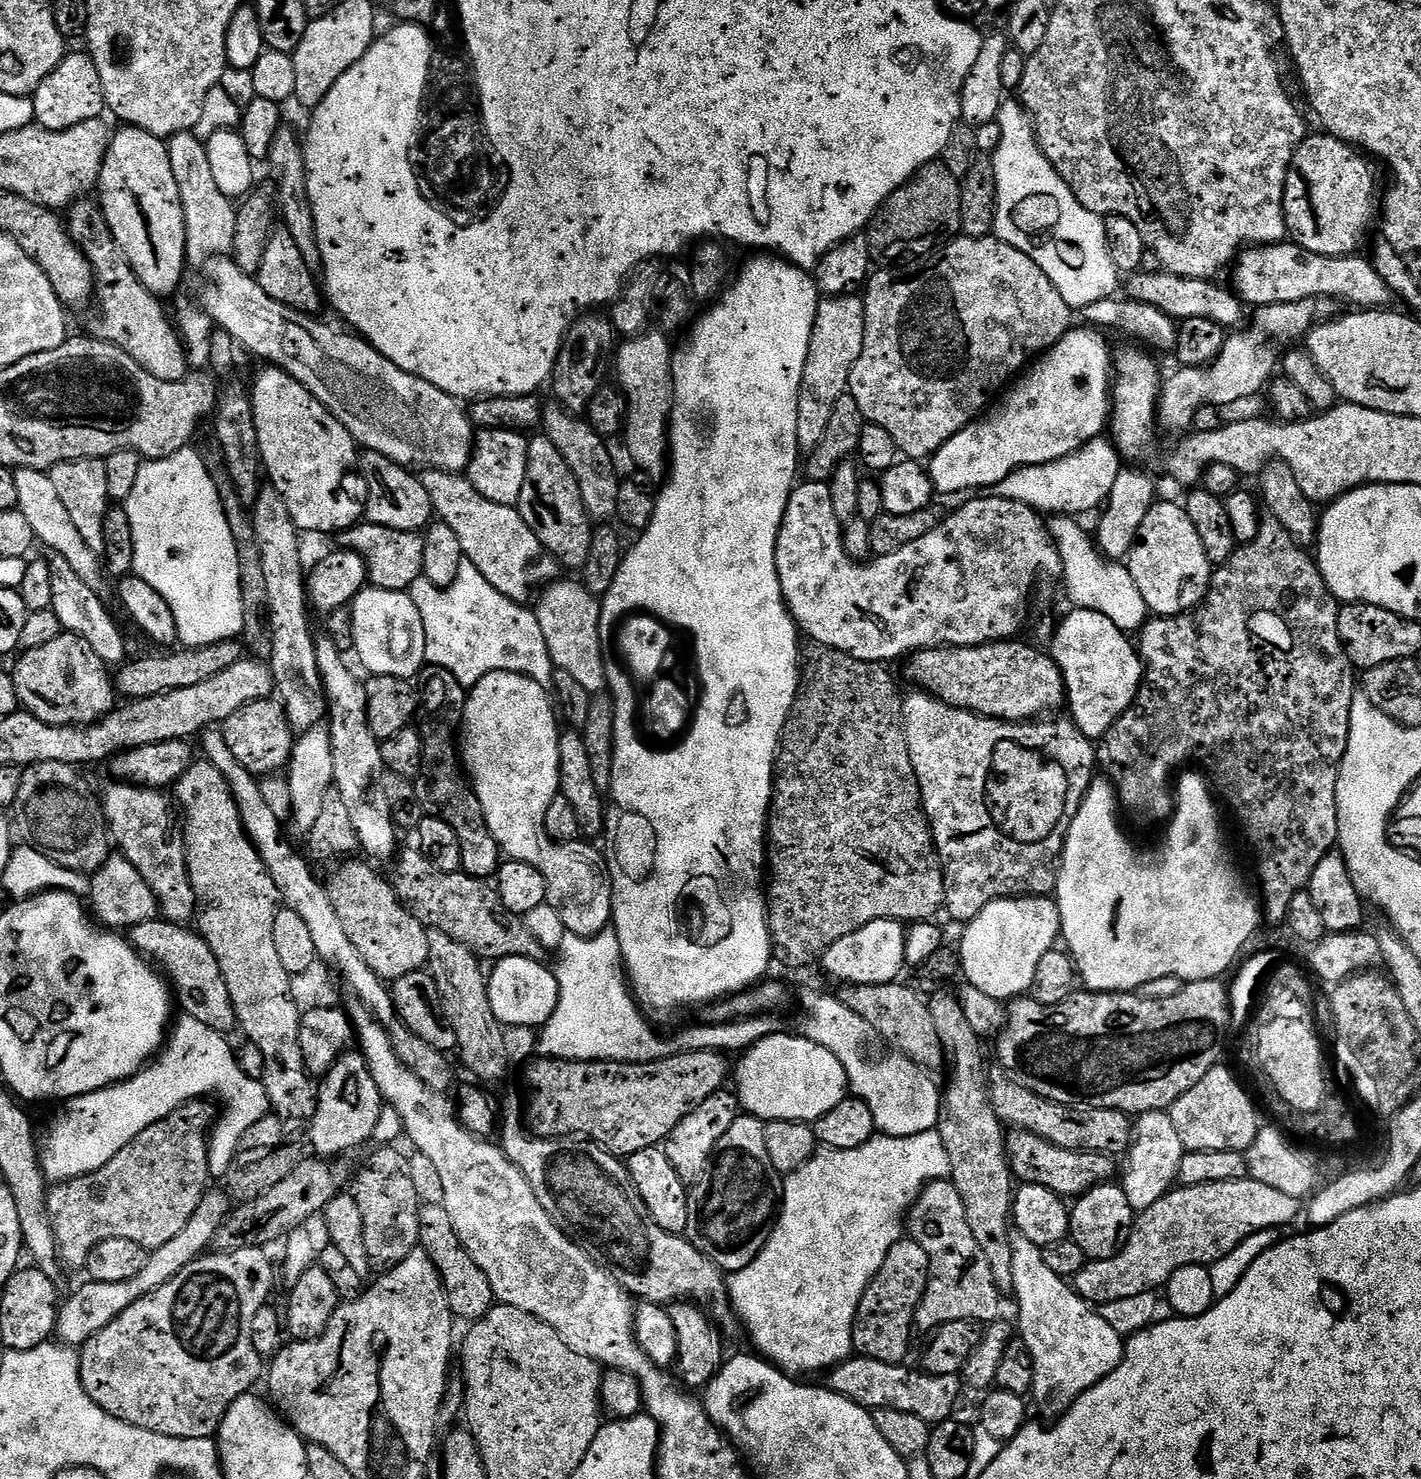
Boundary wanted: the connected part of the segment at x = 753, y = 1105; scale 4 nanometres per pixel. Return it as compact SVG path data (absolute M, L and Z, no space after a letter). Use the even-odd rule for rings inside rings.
M777 1034L762 1038L754 1047L748 1049L739 1057L740 1060L734 1064L734 1084L736 1080L735 1095L738 1097L738 1104L749 1116L756 1116L759 1120L802 1120L815 1122L826 1114L826 1110L834 1110L838 1102L842 1102L849 1095L850 1085L848 1075L830 1050L823 1048L821 1044L815 1044L808 1040L803 1034L796 1036L784 1036Z

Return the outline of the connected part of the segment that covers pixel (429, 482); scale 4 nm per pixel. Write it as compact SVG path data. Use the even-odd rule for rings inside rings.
M428 470L423 473L422 479L430 494L433 513L444 524L450 526L454 534L458 534L458 540L462 542L464 558L469 559L482 572L484 578L506 597L527 605L541 589L561 575L561 565L544 549L542 542L538 542L538 534L534 534L530 526L526 526L519 507L502 506L498 502L490 502L490 498L482 498L482 494L474 490L474 486L464 474Z

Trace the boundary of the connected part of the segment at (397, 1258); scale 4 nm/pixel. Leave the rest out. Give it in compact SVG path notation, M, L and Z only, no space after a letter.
M380 1146L364 1164L360 1173L355 1173L354 1195L358 1211L362 1213L362 1231L366 1237L366 1254L373 1265L381 1264L387 1270L402 1262L420 1243L420 1199L414 1190L410 1175L410 1159L403 1156L396 1146Z

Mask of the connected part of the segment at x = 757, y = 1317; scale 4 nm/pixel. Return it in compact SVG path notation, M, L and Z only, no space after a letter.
M939 1131L923 1132L913 1136L885 1136L877 1134L870 1142L858 1146L854 1150L834 1150L824 1148L817 1151L797 1172L787 1173L782 1184L782 1203L778 1208L778 1215L772 1225L772 1232L768 1236L766 1246L742 1270L731 1273L727 1277L728 1298L732 1301L732 1309L736 1312L736 1318L740 1321L743 1331L748 1331L748 1336L752 1339L752 1344L757 1353L765 1361L771 1362L785 1374L800 1374L796 1372L820 1372L831 1370L843 1360L849 1359L853 1355L852 1327L858 1306L862 1302L862 1294L866 1286L882 1270L882 1262L886 1262L886 1254L906 1232L906 1213L919 1198L921 1190L927 1184L933 1184L936 1180L947 1180L950 1177L950 1158L946 1155L946 1146L942 1146L942 1138Z

